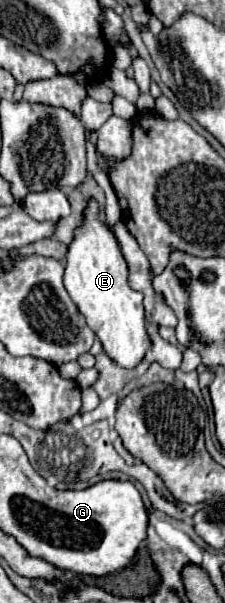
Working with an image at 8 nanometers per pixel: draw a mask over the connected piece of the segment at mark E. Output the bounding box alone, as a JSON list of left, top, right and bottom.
[64,197,150,367]

